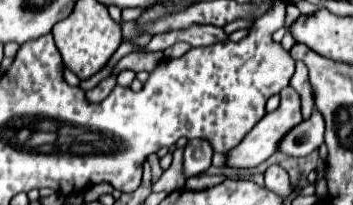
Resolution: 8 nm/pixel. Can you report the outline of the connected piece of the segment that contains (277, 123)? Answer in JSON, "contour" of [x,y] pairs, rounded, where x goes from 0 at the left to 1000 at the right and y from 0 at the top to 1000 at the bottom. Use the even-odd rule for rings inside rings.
{"contour":[[[807,424],[796,444],[796,512],[756,551],[700,659],[694,678],[660,727],[649,737],[649,785],[643,805],[649,815],[722,815],[734,795],[745,795],[751,776],[762,776],[773,746],[779,746],[779,717],[796,678],[796,659],[807,659],[807,639],[819,639],[824,620],[836,620],[841,600],[853,600],[858,571],[853,571],[853,463],[830,434],[830,424]]]}

